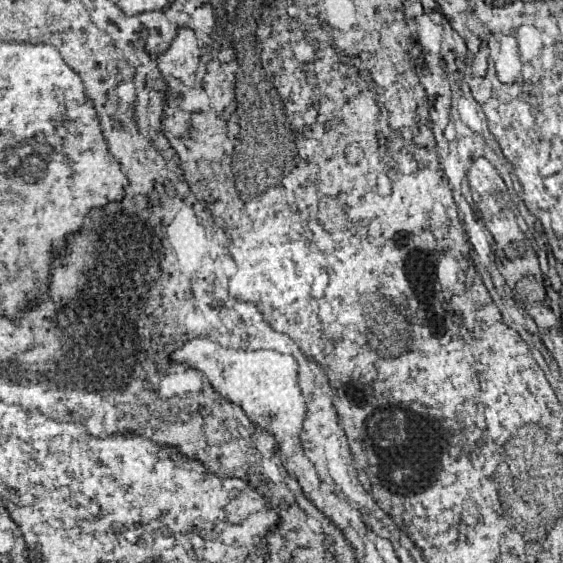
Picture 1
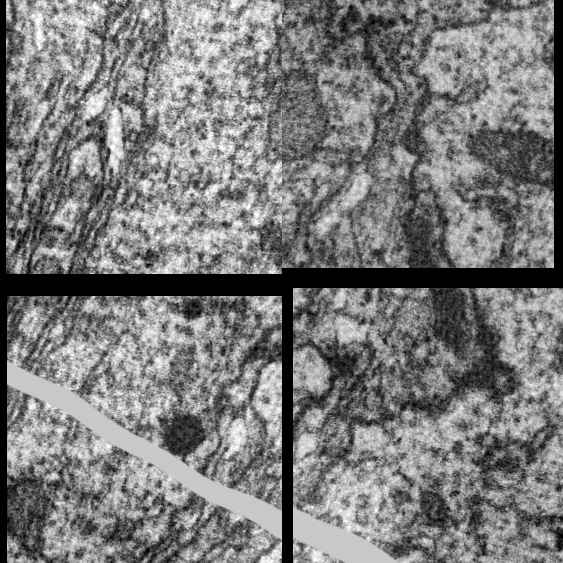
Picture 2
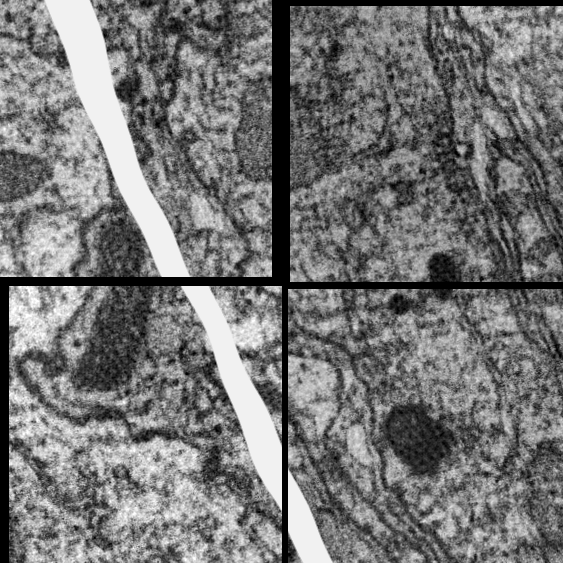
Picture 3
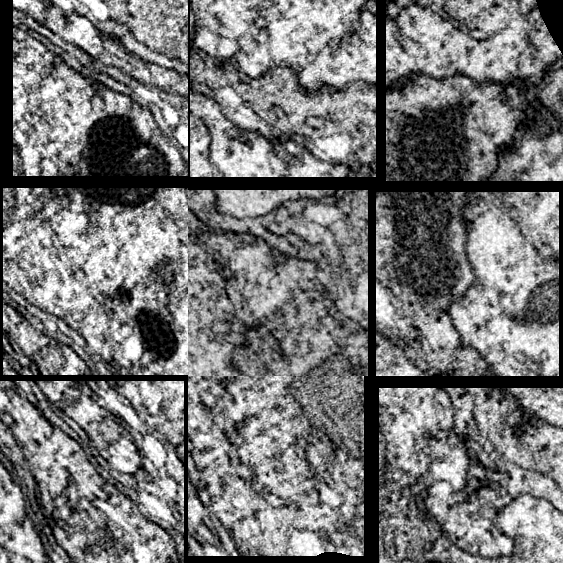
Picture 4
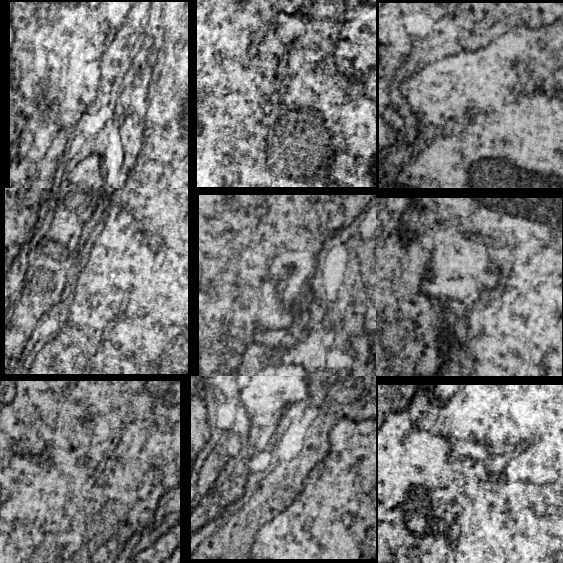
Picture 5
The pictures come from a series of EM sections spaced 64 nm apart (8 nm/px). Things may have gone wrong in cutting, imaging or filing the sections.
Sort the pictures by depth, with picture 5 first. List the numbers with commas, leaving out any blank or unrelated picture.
5, 2, 3, 4, 1

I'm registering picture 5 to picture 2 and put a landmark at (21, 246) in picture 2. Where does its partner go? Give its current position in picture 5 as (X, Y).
(16, 259)

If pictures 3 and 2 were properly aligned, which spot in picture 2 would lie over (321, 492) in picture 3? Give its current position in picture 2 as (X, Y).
(270, 494)

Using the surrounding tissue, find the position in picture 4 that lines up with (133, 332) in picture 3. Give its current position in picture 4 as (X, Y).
(398, 197)

